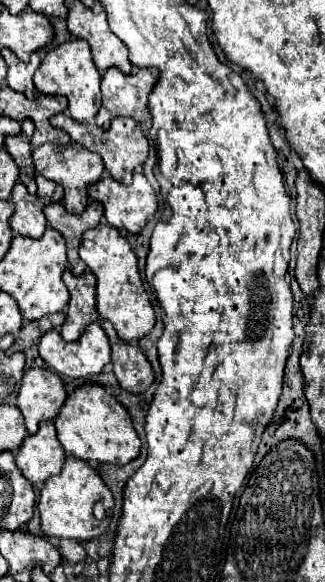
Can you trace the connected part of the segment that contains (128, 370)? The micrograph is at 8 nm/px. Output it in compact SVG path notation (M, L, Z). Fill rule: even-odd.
M100 321L102 329L106 331L112 347L112 367L118 383L130 393L142 393L154 381L152 367L140 347L122 341L110 321Z

